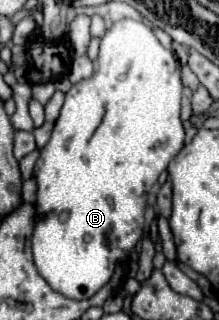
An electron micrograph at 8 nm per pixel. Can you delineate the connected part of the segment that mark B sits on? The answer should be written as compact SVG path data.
M132 18L114 22L102 36L98 63L98 75L74 84L66 92L52 136L40 150L34 166L38 184L36 226L32 236L34 264L40 276L56 292L72 300L94 296L112 278L116 264L130 258L130 252L142 238L146 194L184 146L184 126L180 120L180 64L146 24Z

